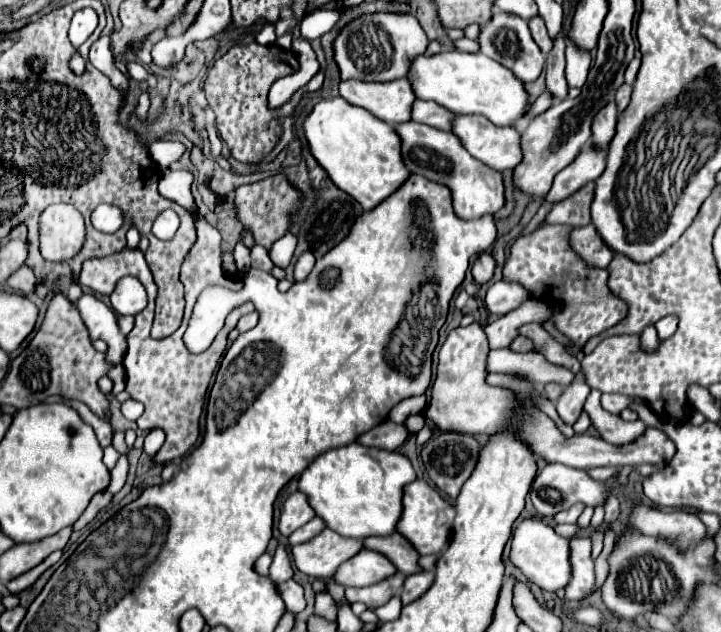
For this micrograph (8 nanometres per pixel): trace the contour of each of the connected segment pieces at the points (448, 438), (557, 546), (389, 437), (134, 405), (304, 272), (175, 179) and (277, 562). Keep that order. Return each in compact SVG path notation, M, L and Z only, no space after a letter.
M445 431L445 433L437 433L435 437L431 437L427 441L427 445L421 451L421 459L425 465L425 471L429 475L429 479L443 491L447 493L451 499L455 499L463 487L463 483L469 479L475 463L477 463L477 455L479 455L481 445L465 433L455 433L455 431Z
M523 519L513 529L509 559L531 583L549 593L563 589L567 585L567 579L571 577L571 565L567 563L567 539L559 537L553 527L549 527L541 519Z
M383 421L377 427L373 427L371 431L363 433L357 441L367 445L367 447L379 447L379 449L395 451L397 447L403 445L407 435L409 435L409 431L405 425L397 425L393 421Z
M127 399L127 401L121 405L121 413L123 413L125 419L135 421L135 419L139 419L139 415L143 413L143 403L137 403L137 401L133 401L133 399Z
M311 251L301 253L301 257L295 263L295 281L305 281L307 275L311 273L313 265L315 265L315 255Z
M165 169L159 179L158 191L163 197L179 203L181 207L189 211L197 211L193 195L191 195L191 181L193 181L193 175L189 171Z
M279 545L271 563L271 579L273 583L283 583L293 577L293 567L291 567L291 557L287 555L287 545Z

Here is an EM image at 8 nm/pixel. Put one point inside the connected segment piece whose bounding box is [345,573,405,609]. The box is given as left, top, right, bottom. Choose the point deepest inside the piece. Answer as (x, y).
(373, 596)

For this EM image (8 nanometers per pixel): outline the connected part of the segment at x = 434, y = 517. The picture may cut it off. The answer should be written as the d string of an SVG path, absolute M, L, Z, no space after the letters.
M417 479L403 487L403 511L397 523L397 533L401 533L413 545L413 549L419 551L419 555L443 551L453 527L453 517L455 517L453 505L447 503L431 485L427 485L427 481Z

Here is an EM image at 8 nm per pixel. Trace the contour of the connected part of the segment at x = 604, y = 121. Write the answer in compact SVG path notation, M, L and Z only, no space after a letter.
M609 101L603 109L599 109L599 113L593 117L593 125L591 125L591 143L595 147L603 147L607 149L607 143L613 139L615 135L615 125L617 125L617 105L615 101Z

